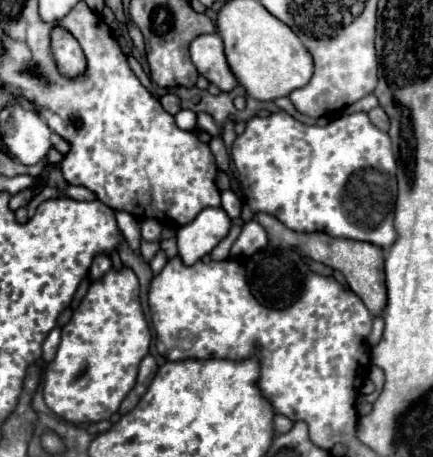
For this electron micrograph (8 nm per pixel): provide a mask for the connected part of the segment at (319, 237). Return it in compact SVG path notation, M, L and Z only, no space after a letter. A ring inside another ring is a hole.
M256 214L256 220L264 226L272 248L294 248L300 254L322 262L334 270L340 270L348 282L348 286L362 298L372 316L382 316L386 306L386 284L384 284L384 250L380 246L372 246L370 242L356 242L344 238L330 238L324 232L294 232L286 228L278 218L270 214ZM326 240L332 240L326 244Z

